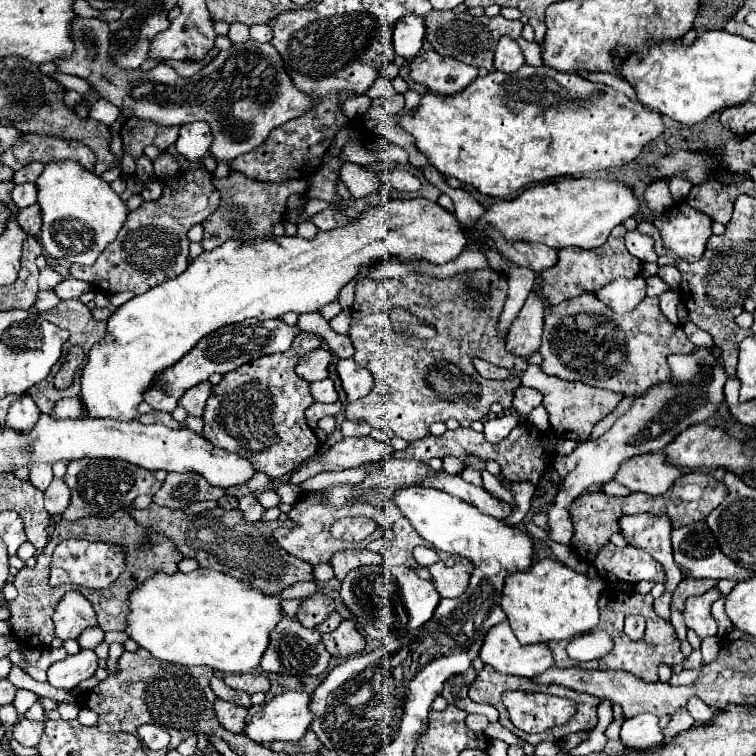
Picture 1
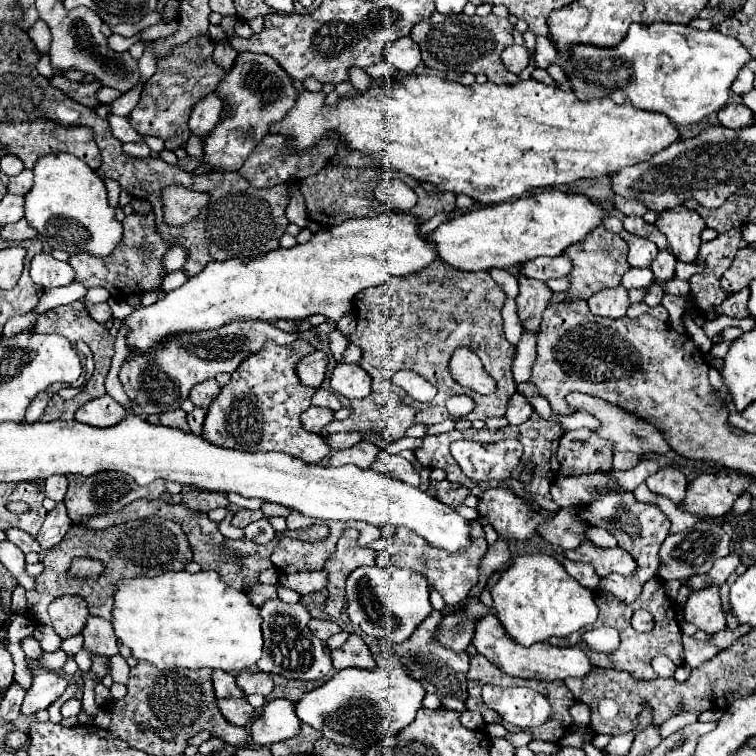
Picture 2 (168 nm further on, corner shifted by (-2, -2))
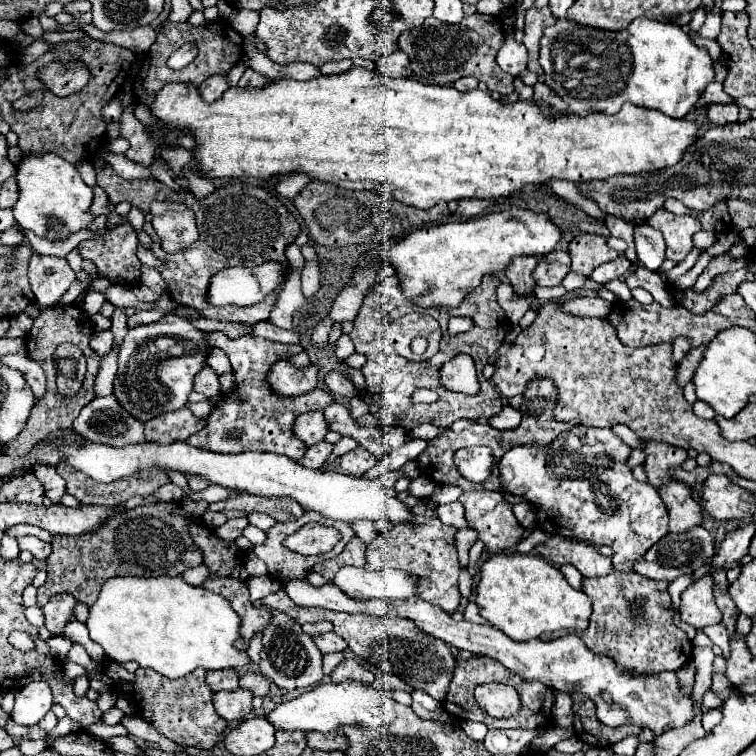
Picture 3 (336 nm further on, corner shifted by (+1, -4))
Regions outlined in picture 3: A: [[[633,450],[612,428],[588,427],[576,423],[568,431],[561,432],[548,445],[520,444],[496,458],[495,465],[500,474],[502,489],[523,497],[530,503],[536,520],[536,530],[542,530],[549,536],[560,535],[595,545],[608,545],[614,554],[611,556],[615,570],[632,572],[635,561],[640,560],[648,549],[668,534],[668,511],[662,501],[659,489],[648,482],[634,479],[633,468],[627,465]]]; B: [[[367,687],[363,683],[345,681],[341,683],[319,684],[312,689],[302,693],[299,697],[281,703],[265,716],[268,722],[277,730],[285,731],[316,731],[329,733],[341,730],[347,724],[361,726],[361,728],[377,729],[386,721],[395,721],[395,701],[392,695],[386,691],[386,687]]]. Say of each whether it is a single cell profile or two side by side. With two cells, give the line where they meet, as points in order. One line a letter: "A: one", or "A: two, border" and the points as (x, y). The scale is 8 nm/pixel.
A: one
B: one

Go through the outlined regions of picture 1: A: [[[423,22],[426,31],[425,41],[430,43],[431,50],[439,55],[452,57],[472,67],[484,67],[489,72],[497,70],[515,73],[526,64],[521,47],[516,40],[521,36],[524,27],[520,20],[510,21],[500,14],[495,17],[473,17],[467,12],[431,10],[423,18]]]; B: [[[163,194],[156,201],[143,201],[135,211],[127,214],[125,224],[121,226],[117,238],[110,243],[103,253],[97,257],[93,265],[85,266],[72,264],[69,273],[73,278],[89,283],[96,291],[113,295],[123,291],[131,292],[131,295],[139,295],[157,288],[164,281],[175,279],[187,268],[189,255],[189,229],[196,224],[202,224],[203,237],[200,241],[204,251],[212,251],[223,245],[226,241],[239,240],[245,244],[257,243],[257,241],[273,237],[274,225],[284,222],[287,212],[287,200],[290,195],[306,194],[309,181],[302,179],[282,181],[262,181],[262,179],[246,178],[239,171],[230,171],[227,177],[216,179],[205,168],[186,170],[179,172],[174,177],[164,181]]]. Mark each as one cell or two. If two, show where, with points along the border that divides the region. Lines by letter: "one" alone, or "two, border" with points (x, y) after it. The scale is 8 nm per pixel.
A: two, border (515, 40), (510, 36), (504, 35), (497, 42), (493, 54), (493, 66), (496, 69)
B: two, border (212, 176), (211, 182), (219, 192), (218, 205), (202, 224)

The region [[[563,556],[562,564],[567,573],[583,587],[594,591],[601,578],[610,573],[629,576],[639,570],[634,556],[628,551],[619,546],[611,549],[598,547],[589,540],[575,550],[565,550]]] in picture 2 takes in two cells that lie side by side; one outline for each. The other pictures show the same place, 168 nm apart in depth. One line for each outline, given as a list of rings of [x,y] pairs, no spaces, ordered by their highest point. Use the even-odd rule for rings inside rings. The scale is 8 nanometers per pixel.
[[[589,540],[575,550],[565,550],[563,556],[591,565],[599,578],[607,577],[610,573],[629,576],[639,570],[634,556],[628,551],[619,546],[611,549],[598,547]]]
[[[564,558],[563,567],[571,577],[579,581],[583,587],[588,587],[589,589],[596,590],[599,581],[599,575],[597,575],[591,567],[591,565],[586,563],[580,563],[579,561],[574,561],[569,558]]]

